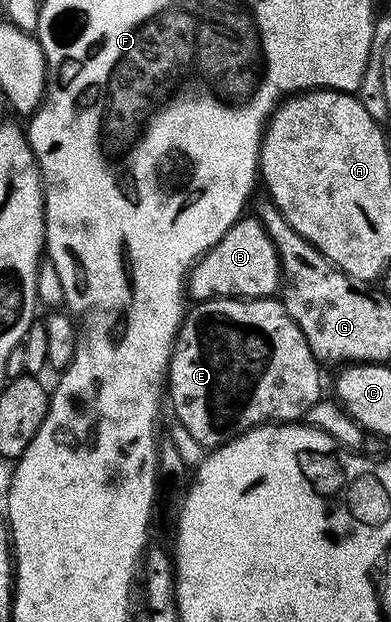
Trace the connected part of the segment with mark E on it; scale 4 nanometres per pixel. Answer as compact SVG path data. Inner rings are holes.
M274 297L216 298L195 302L191 307L178 327L170 353L168 403L174 406L173 418L182 423L202 447L220 447L264 423L293 423L305 417L308 409L319 406L323 368L281 301Z

